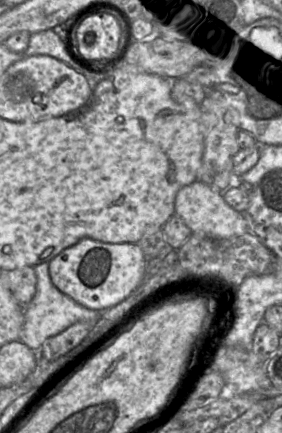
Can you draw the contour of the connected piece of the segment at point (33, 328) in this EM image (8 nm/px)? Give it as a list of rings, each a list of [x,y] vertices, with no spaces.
[[[49,263],[34,266],[37,277],[36,293],[31,302],[23,308],[24,324],[19,337],[33,351],[39,350],[46,339],[66,330],[81,321],[98,321],[103,311],[86,308],[62,293],[53,283],[49,274]]]

